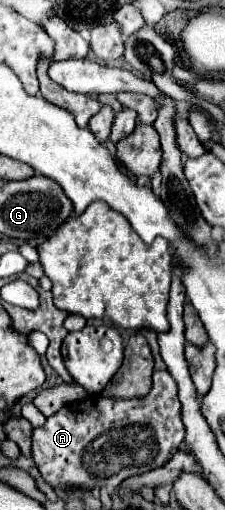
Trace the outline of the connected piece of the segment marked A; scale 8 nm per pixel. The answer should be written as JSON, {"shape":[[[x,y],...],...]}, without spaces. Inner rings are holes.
{"shape":[[[154,371],[152,389],[142,399],[106,399],[100,395],[90,395],[84,401],[62,407],[62,411],[48,417],[46,423],[32,433],[32,459],[36,461],[42,479],[54,489],[86,487],[90,491],[98,491],[100,487],[106,487],[114,491],[124,479],[162,467],[168,461],[170,451],[184,439],[180,401],[176,393],[178,385],[168,371]]]}

